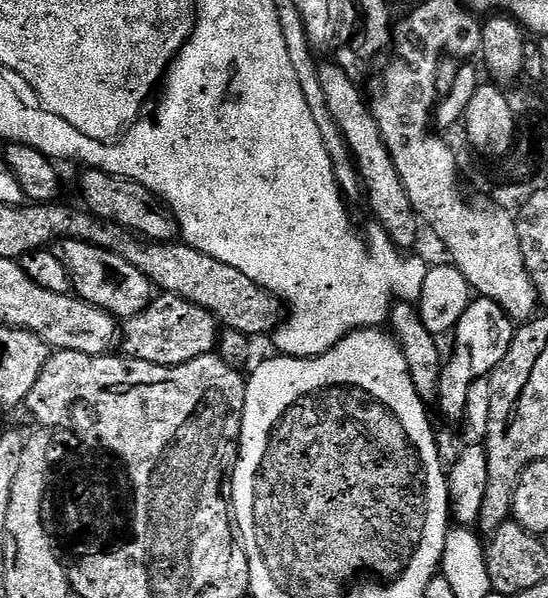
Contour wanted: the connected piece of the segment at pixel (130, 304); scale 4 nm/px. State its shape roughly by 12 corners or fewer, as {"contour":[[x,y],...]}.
{"contour":[[66,241],[75,296],[117,319],[138,315],[154,286],[110,251]]}

